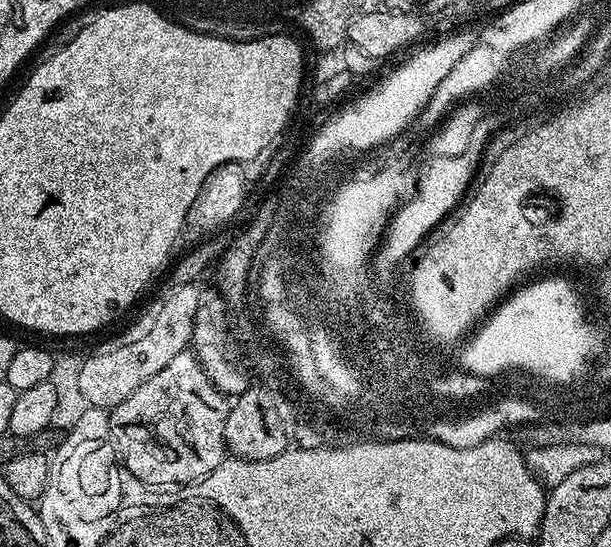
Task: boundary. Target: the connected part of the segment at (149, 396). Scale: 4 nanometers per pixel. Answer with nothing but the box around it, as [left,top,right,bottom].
[108,350,231,488]

